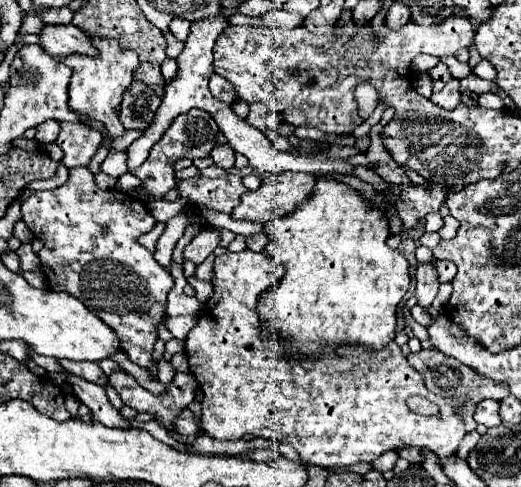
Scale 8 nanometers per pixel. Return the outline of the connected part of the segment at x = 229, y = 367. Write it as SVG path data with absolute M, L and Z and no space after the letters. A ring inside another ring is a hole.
M246 248L244 252L238 252L238 254L224 252L222 256L216 258L216 264L214 264L214 282L212 282L214 292L212 292L210 300L202 306L202 310L200 310L200 322L190 330L190 334L186 338L186 346L184 346L184 352L186 352L188 362L190 362L190 372L198 380L200 390L204 394L204 400L202 400L202 428L204 428L204 432L208 436L216 438L216 440L240 440L244 434L254 434L254 436L268 438L268 440L274 440L274 442L284 442L284 444L296 448L296 452L300 454L300 458L304 462L312 462L312 464L324 466L324 468L336 468L336 466L342 468L342 466L352 466L352 464L358 464L358 462L372 462L372 460L376 460L380 454L384 454L388 450L400 450L400 448L406 448L406 446L428 448L434 454L438 454L440 458L454 456L454 452L458 450L460 440L466 434L462 418L456 416L456 408L464 404L464 396L462 398L442 398L442 396L436 396L436 394L428 392L424 382L422 382L422 376L408 364L408 360L402 356L402 352L396 346L396 342L386 344L386 348L382 348L378 352L362 352L362 348L354 348L354 352L346 352L346 356L326 356L326 360L282 360L282 356L278 356L278 344L266 344L264 340L260 340L256 300L260 296L260 290L266 290L266 288L270 288L272 284L278 282L278 276L282 276L282 264L274 262L274 258L266 256L266 252L252 252L252 250ZM412 394L426 396L428 400L438 404L440 414L436 418L422 418L420 414L414 414L408 408L408 404L406 404L406 400Z

